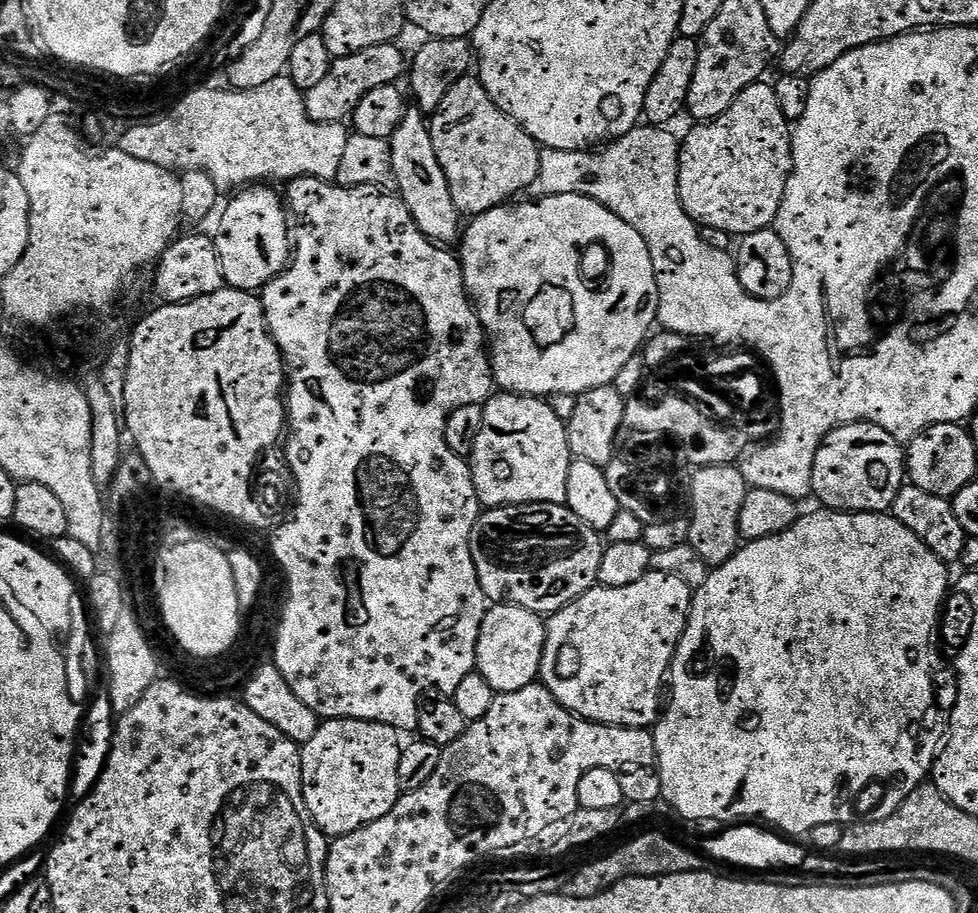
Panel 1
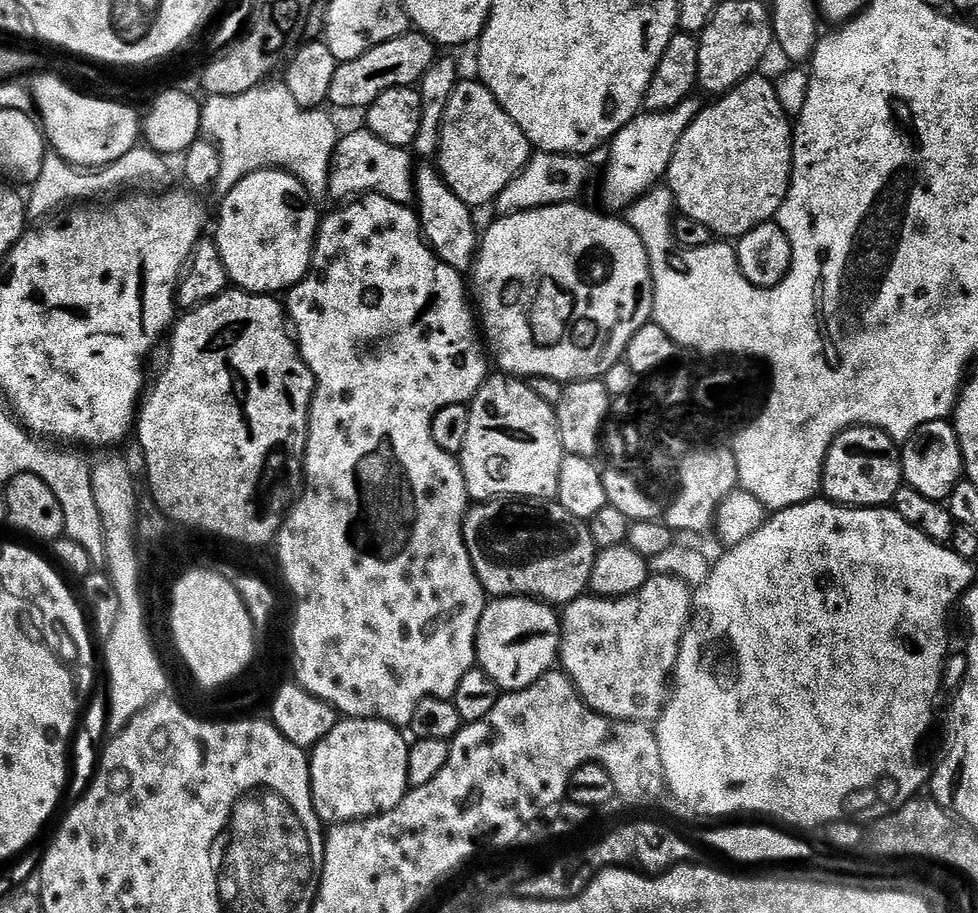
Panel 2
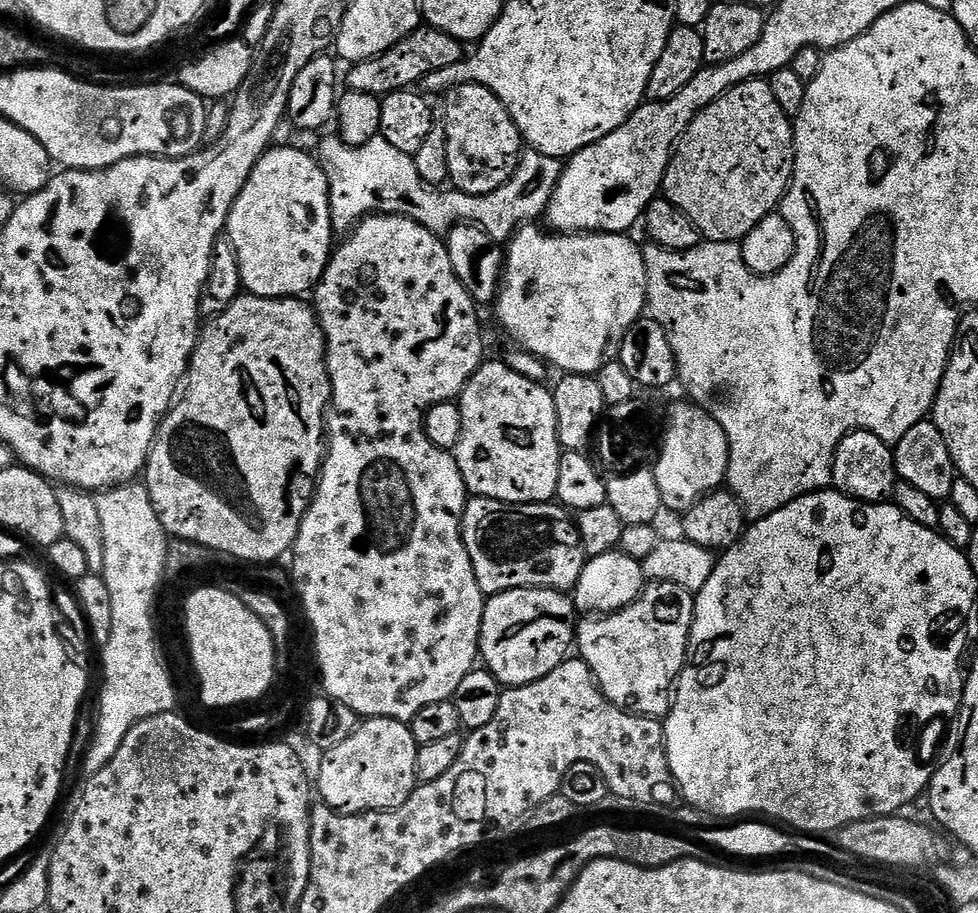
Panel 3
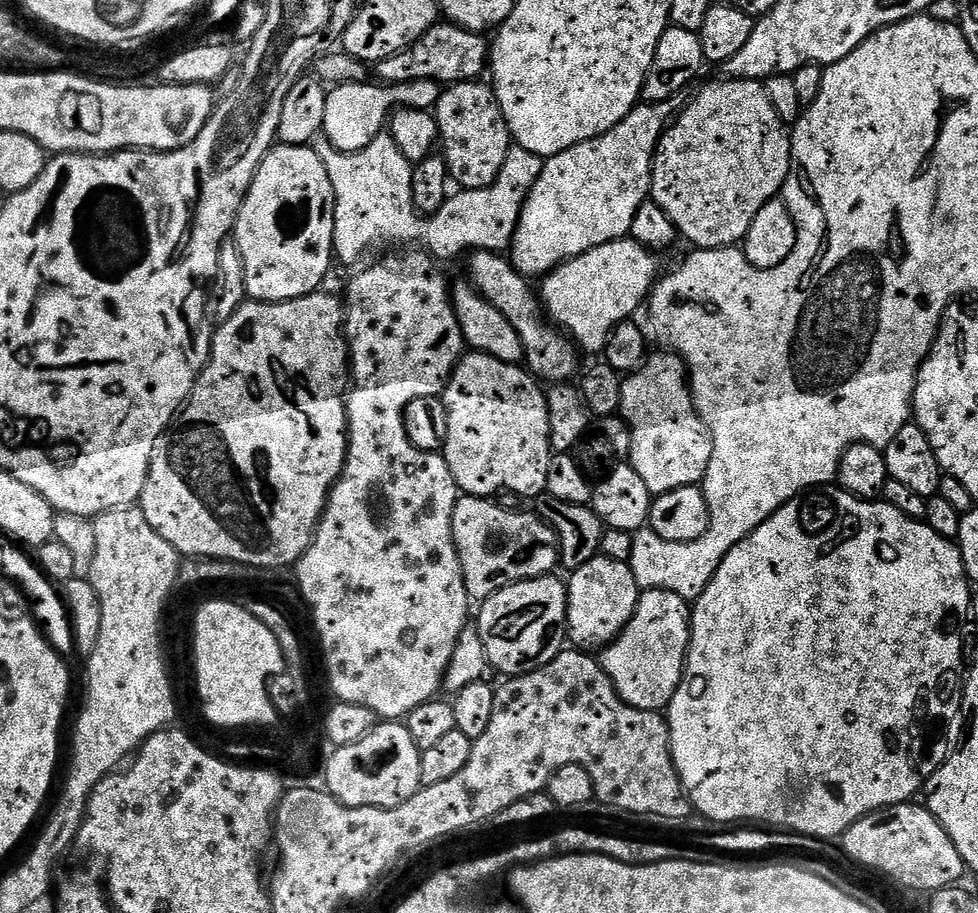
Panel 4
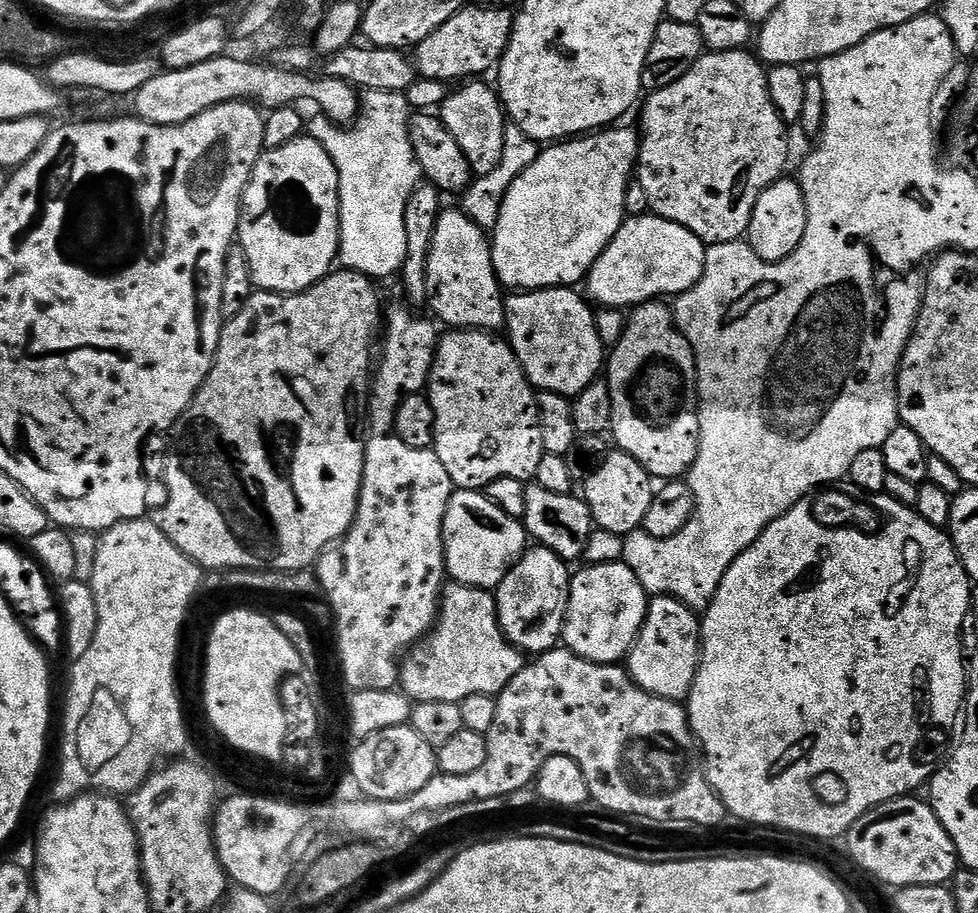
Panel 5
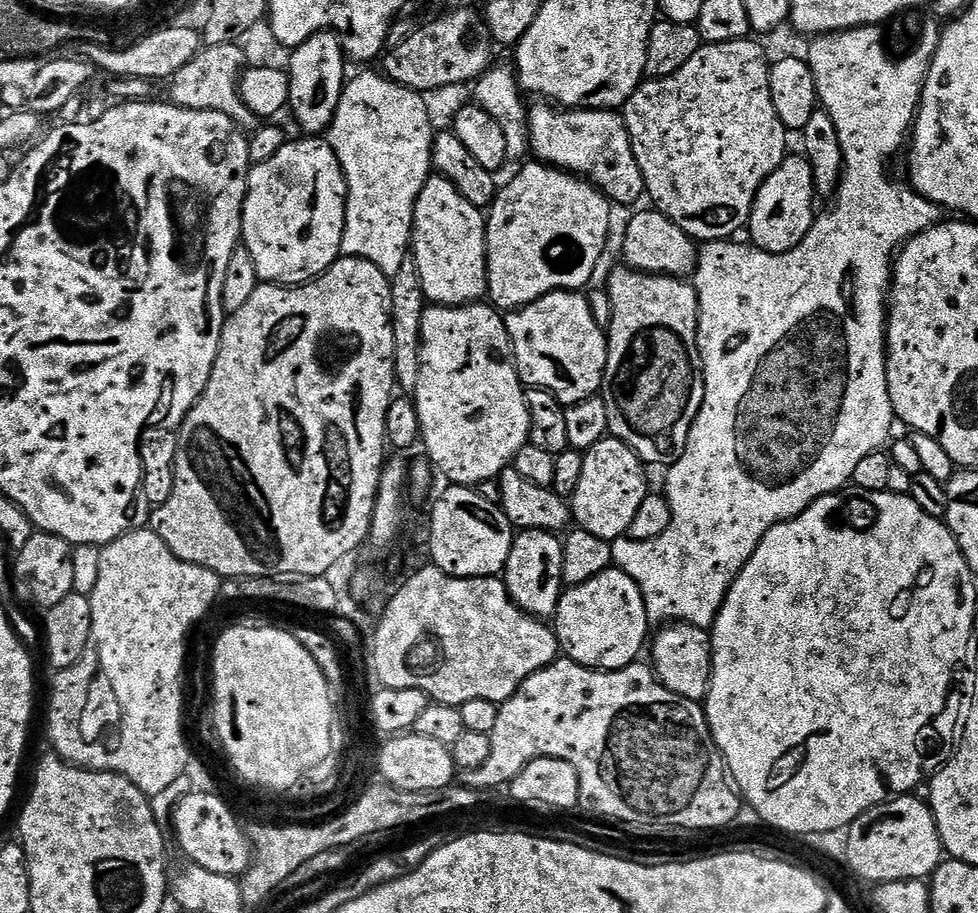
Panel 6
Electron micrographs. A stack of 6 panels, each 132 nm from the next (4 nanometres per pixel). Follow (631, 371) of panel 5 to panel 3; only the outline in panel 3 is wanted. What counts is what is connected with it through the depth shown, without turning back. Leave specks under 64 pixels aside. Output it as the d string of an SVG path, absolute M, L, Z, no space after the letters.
M695 403L676 404L668 412L664 449L654 460L658 490L667 511L683 514L725 483L728 474L728 439L711 411Z

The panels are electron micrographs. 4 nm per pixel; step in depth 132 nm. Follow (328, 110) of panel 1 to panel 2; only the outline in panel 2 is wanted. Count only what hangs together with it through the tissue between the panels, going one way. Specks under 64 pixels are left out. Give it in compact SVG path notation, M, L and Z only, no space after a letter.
M409 30L404 35L390 42L382 42L382 46L374 46L362 54L362 58L354 58L337 63L334 78L330 82L327 103L339 110L347 108L365 108L391 88L410 88L419 85L426 70L437 59L438 48L427 36Z

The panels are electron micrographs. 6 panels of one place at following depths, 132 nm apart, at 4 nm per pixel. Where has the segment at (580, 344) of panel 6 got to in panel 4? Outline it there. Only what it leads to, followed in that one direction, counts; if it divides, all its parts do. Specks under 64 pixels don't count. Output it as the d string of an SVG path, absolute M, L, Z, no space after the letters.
M476 250L469 256L472 256L468 260L468 268L472 271L471 283L508 319L510 326L518 330L518 338L522 338L527 367L541 381L571 381L572 375L576 372L577 345L555 323L546 319L541 297L537 293L536 296L532 293L532 288L528 285L531 283L516 271L507 255Z

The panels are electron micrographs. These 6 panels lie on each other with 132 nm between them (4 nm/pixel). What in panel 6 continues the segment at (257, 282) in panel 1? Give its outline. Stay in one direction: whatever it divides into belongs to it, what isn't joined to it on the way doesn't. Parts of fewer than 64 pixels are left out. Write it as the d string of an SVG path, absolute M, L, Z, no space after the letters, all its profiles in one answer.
M289 139L278 150L278 154L274 154L274 158L261 164L252 164L248 173L242 244L250 250L258 278L266 284L307 284L309 280L321 276L342 255L340 247L346 226L347 180L327 139L301 139Z

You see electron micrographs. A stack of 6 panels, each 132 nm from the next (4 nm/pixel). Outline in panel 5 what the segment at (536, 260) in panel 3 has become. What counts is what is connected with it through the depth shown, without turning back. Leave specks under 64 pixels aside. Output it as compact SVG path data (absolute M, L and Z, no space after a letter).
M655 214L628 216L618 234L614 234L610 246L602 250L588 271L587 295L600 308L621 310L631 310L649 300L668 298L664 296L681 296L696 285L698 278L702 278L708 249L709 245L686 230L686 226L678 226L678 222L670 222Z

